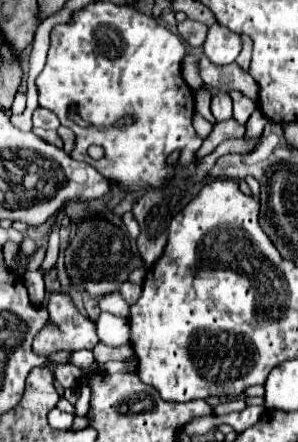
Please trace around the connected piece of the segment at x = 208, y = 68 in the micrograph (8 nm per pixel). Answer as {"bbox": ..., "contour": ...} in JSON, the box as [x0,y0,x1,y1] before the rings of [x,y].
{"bbox":[199,55,259,101],"contour":[[[201,55],[199,57],[199,75],[201,75],[203,83],[207,83],[211,87],[217,87],[219,91],[239,89],[247,97],[253,97],[257,101],[257,95],[259,95],[257,83],[253,81],[251,75],[241,71],[241,67],[237,63],[217,67],[217,65],[211,65],[205,55]]]}

